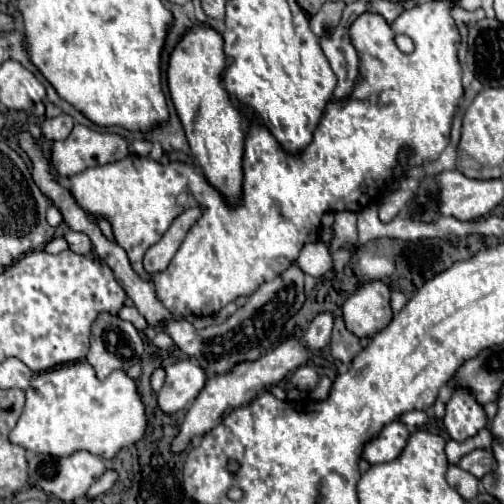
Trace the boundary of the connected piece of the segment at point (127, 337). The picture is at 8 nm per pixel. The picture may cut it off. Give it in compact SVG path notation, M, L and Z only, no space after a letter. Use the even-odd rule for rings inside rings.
M100 313L96 317L96 321L92 323L90 351L86 355L86 361L96 369L96 375L100 379L108 377L114 369L126 371L136 363L138 357L142 357L142 353L144 353L144 339L130 321L122 321L118 315L110 315L110 313Z

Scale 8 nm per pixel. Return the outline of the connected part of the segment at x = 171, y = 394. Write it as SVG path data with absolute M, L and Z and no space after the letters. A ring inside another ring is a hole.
M180 359L166 367L164 387L158 391L158 405L164 413L176 413L188 407L206 383L204 369L192 359Z

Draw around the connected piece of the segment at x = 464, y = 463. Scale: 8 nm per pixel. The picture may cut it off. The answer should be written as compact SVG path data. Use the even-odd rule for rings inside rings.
M474 449L472 453L464 455L458 463L462 469L466 469L468 473L472 473L476 479L482 479L486 473L490 473L496 467L496 459L492 455L492 451L486 449Z

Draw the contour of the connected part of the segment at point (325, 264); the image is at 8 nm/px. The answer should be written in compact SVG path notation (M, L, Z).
M318 241L318 243L310 243L310 245L304 245L298 259L296 259L296 265L312 275L312 277L320 277L324 275L330 267L332 267L332 259L330 259L330 253L328 253L328 247Z

